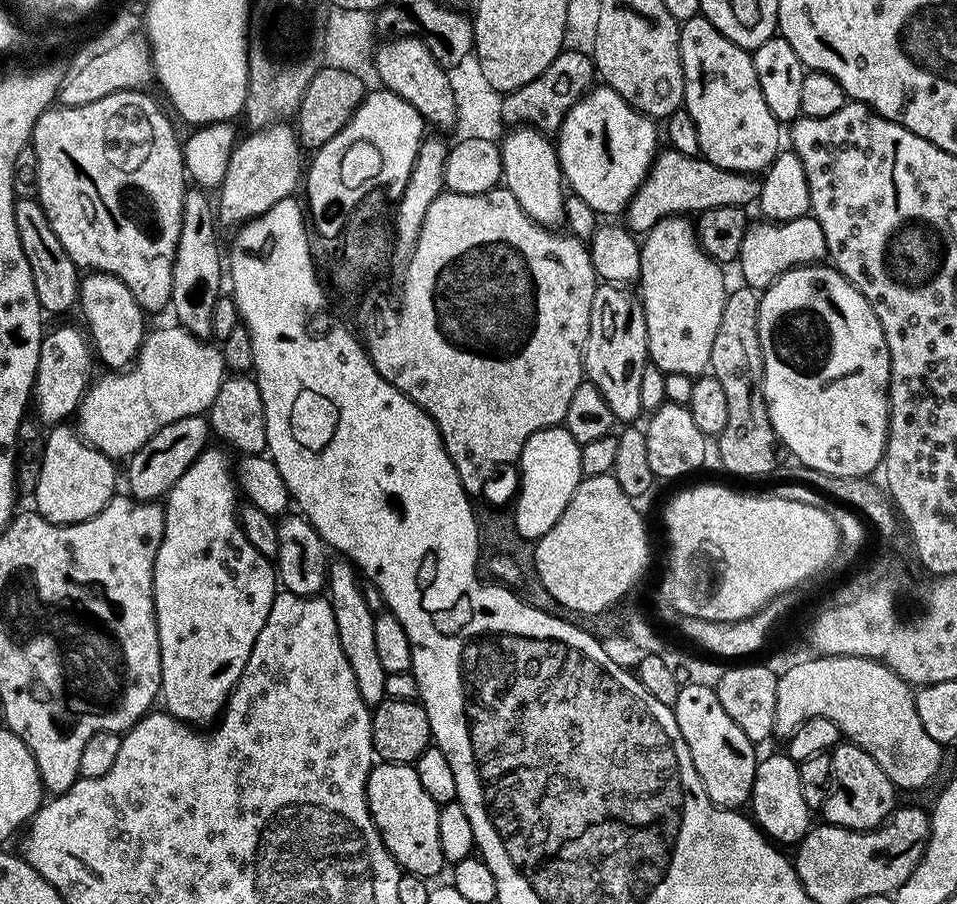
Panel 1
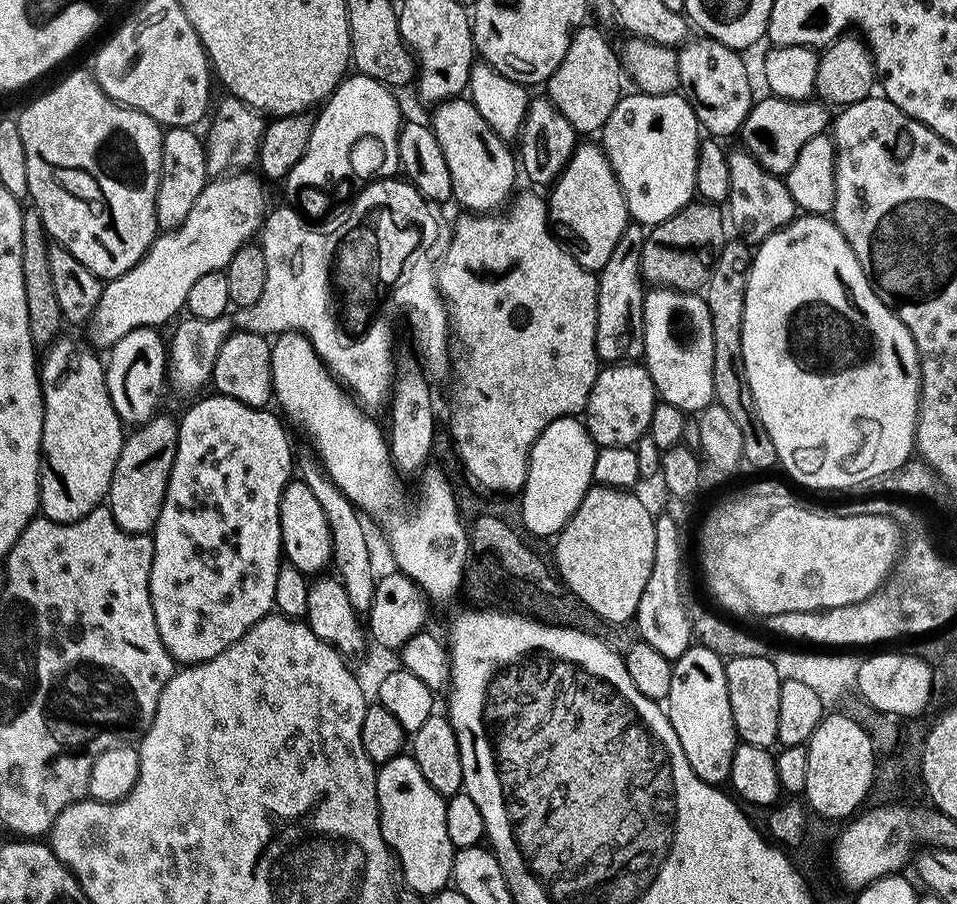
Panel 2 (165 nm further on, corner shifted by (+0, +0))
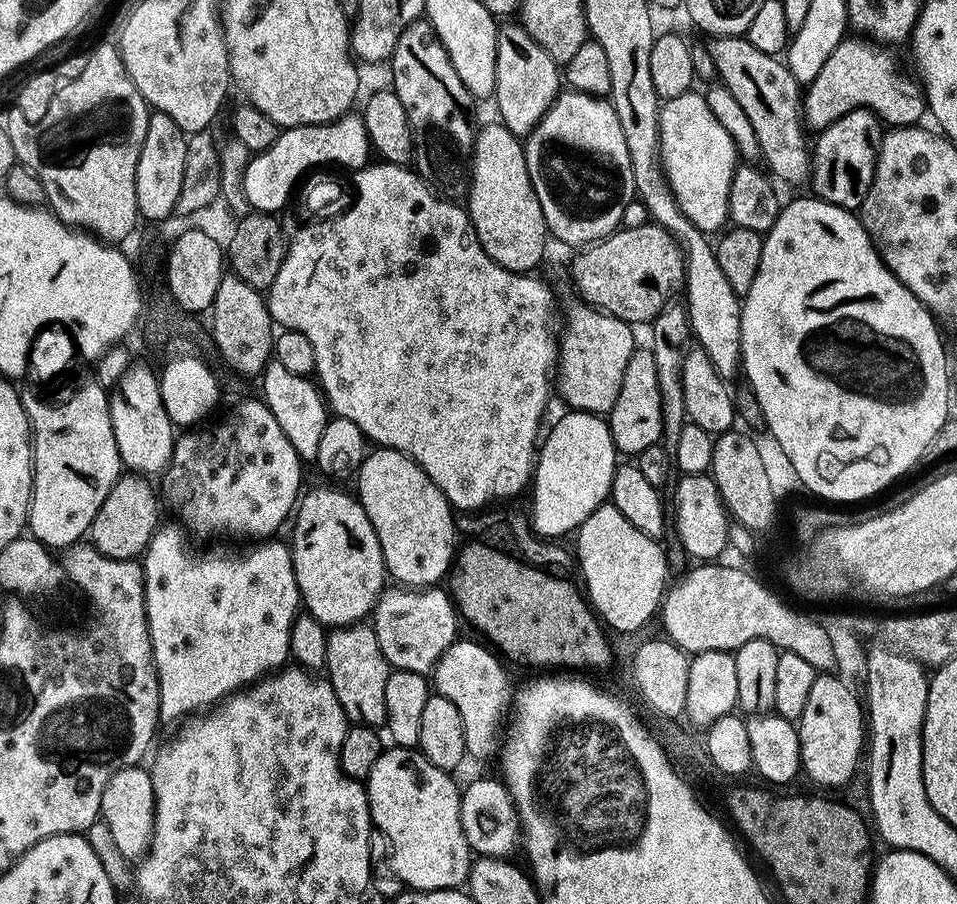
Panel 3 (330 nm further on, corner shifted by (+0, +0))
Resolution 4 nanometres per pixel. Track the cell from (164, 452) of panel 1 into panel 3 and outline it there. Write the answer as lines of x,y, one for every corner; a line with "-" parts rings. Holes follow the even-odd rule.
124,474
116,480
88,531
92,546
100,553
119,560
130,560
139,557
147,548
160,524
156,496
149,484
145,477
138,474

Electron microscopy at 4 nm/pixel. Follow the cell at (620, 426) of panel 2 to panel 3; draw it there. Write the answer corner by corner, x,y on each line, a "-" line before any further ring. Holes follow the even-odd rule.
637,347
635,354
626,362
626,374
622,374
622,390
618,390
618,402
607,413
608,429
617,453
635,458
646,446
661,443
663,434
662,398
659,397
658,375
655,370
651,347

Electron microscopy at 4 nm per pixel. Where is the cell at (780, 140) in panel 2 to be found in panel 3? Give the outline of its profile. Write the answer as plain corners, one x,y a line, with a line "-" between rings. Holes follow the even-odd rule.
846,38
836,46
834,54
826,56
826,66
817,74
812,84
807,85
802,96
802,119
805,129
819,134
829,128
838,118
850,114
859,108
867,108
873,112
885,125
893,128
907,128
921,123
920,120
926,116
926,105
924,103
924,90
911,75
904,76
900,64
891,56
887,47
879,43
869,43
864,38

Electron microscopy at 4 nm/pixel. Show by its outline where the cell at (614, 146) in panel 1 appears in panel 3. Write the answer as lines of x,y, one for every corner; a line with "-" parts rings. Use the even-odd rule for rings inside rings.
696,90
678,94
678,98
670,98
661,103
660,158
664,165
664,174
668,178
668,185
672,188
682,214
686,214
686,218
690,218
694,226
698,226
698,230
702,230
705,234
713,234
712,232
716,231
719,233
729,223
728,199
734,170
738,166
738,153
730,134
726,134
726,126
722,126
718,118
714,118
707,99
701,93
699,96

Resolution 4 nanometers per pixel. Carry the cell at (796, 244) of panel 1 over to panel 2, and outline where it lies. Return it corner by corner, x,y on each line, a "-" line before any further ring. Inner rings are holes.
746,150
727,153
728,158
728,199
726,201
726,212
736,219
740,227
739,239
749,246
759,246
770,234
774,234
779,228
788,227
788,223
795,220
798,209
794,198
790,194
787,183
781,177
775,176
773,172
767,172
754,157

